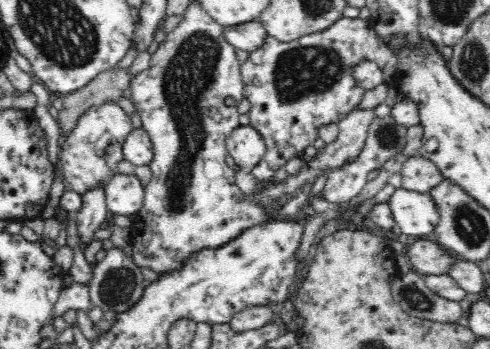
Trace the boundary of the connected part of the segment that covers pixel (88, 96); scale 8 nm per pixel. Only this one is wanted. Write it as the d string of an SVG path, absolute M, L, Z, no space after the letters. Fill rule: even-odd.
M115 68L97 74L84 88L61 95L63 108L58 112L57 123L61 135L68 135L77 125L79 118L91 108L105 102L117 101L130 88L131 74L128 68Z

